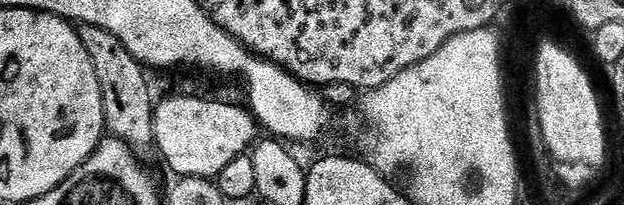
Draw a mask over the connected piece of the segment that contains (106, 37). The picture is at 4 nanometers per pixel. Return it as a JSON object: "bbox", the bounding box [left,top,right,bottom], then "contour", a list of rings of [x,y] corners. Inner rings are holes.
{"bbox":[77,25,156,156],"contour":[[[79,25],[77,27],[80,44],[84,44],[84,52],[94,65],[96,80],[100,80],[100,92],[104,104],[104,120],[107,131],[113,137],[128,144],[139,156],[154,154],[154,108],[156,98],[150,95],[150,82],[146,79],[147,67],[135,60],[132,52],[112,36],[112,32],[104,32],[104,28]]]}

